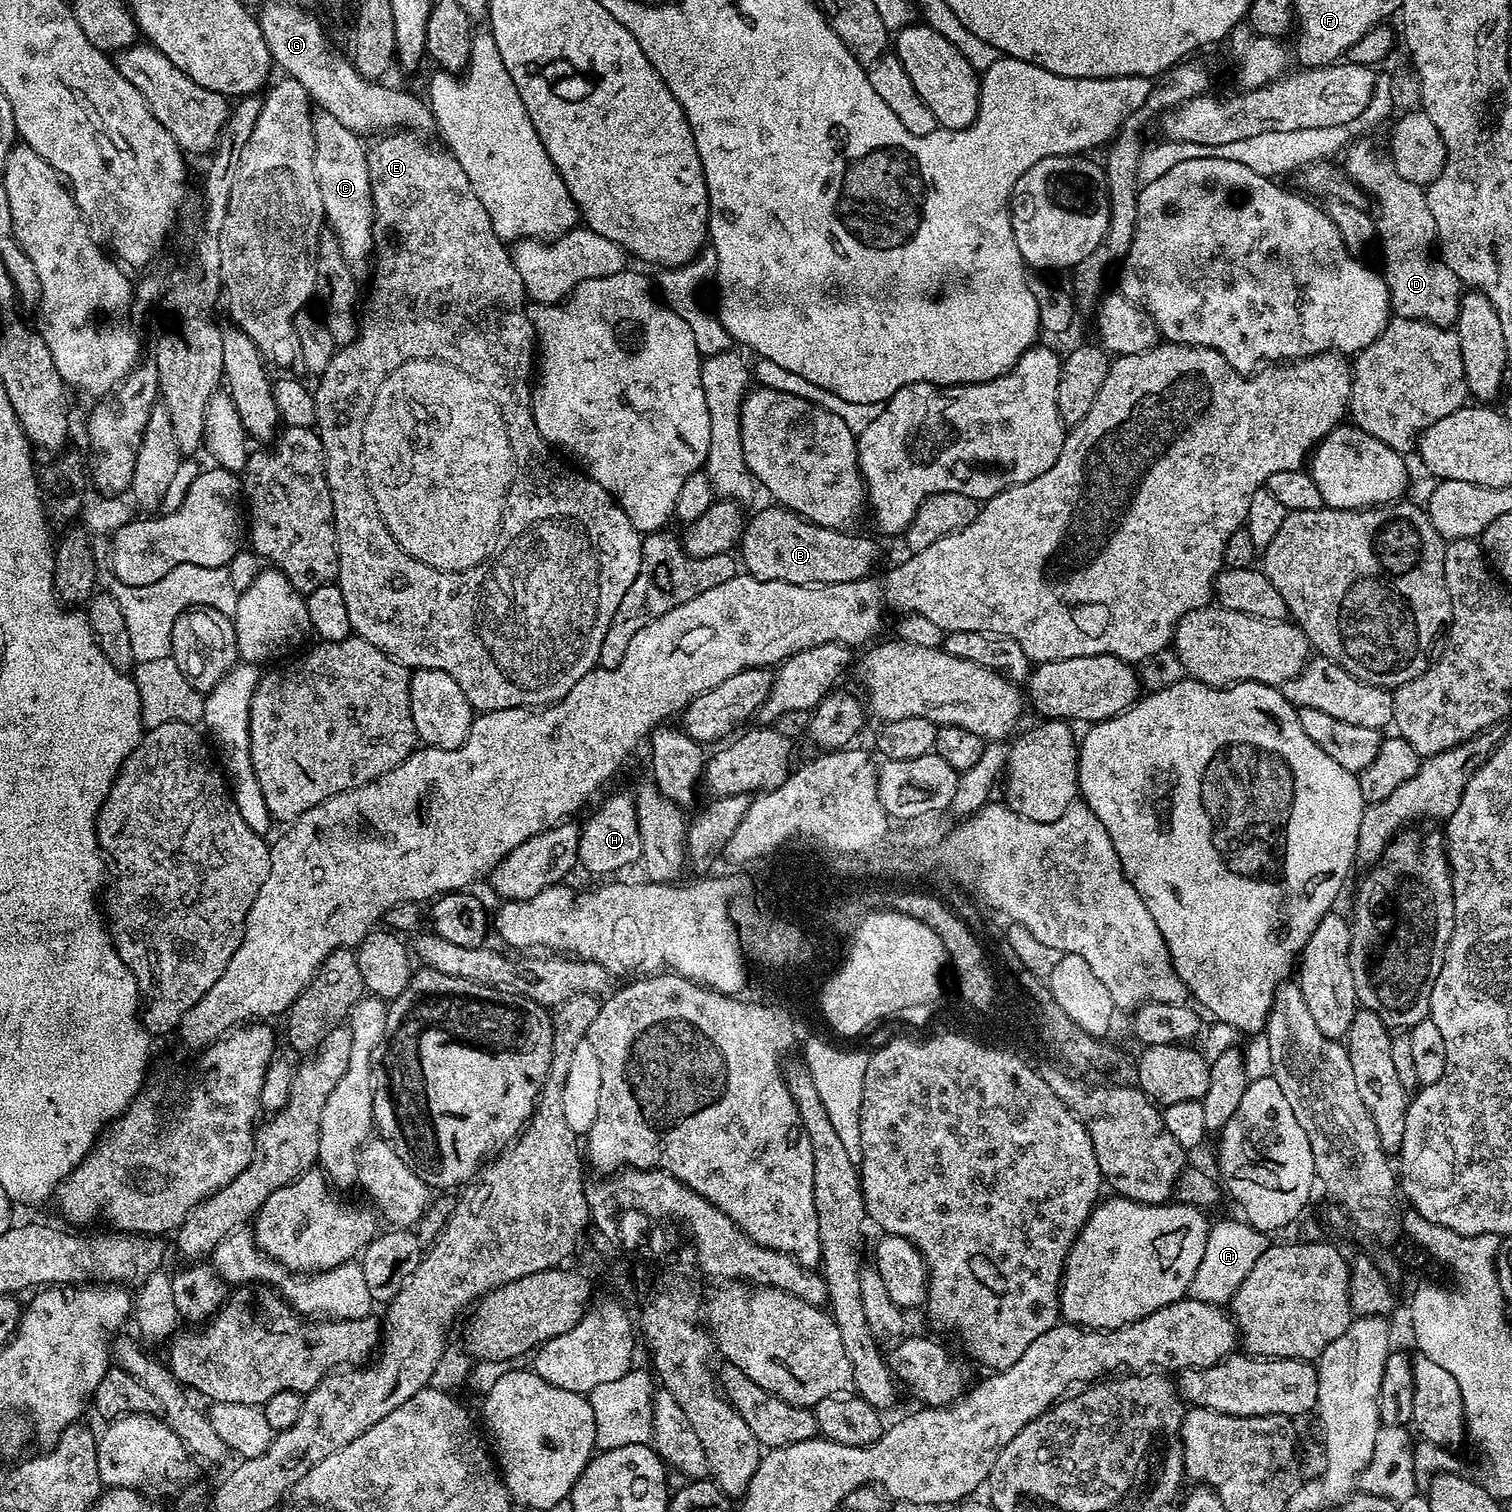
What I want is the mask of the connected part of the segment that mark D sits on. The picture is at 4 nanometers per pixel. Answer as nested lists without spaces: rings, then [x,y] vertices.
[[[1364,142],[1353,143],[1347,149],[1346,171],[1371,199],[1372,196],[1376,199],[1378,215],[1374,220],[1374,232],[1378,237],[1378,252],[1380,248],[1380,256],[1384,259],[1382,275],[1393,313],[1411,320],[1425,320],[1439,328],[1455,325],[1462,285],[1454,270],[1450,270],[1438,255],[1434,214],[1430,214],[1425,189],[1414,182],[1406,182],[1385,153],[1383,156],[1360,143]]]

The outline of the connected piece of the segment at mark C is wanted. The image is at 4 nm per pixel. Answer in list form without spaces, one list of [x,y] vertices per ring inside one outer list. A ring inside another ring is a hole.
[[[319,111],[314,117],[314,170],[322,190],[324,217],[342,246],[342,254],[358,268],[375,251],[375,212],[370,186],[367,147],[363,139],[339,123],[334,116]]]

